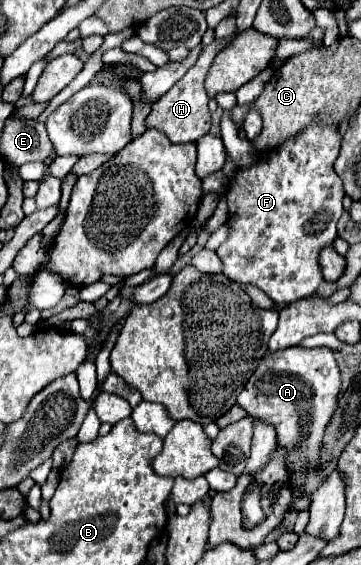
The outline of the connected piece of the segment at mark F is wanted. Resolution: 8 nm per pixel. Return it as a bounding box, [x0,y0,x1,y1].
[217,124,345,304]

